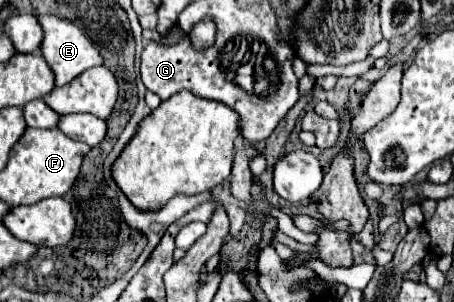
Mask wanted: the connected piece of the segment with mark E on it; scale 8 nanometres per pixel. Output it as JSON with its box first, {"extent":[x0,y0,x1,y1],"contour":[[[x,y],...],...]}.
{"extent":[39,16,103,86],"contour":[[[39,16],[39,24],[43,26],[43,32],[45,32],[45,40],[41,44],[41,54],[45,56],[45,60],[49,62],[51,70],[55,72],[55,84],[57,86],[69,84],[71,80],[81,76],[81,72],[85,72],[85,70],[89,70],[93,66],[101,66],[103,64],[103,58],[101,58],[99,50],[69,20],[61,20],[57,16]]]}

